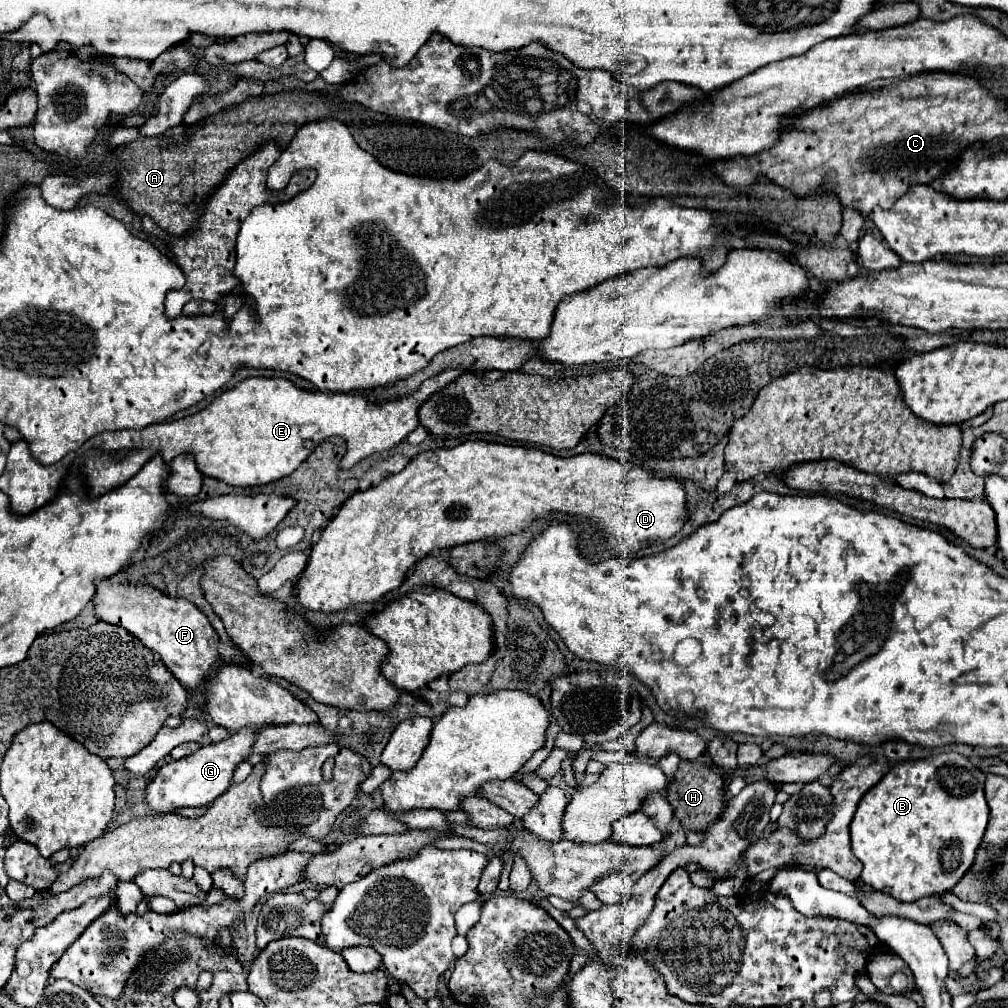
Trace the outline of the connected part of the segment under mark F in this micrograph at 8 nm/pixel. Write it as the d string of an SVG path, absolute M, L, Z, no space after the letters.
M113 578L95 582L95 618L115 624L137 636L149 650L157 652L163 664L185 688L199 688L219 660L219 636L207 616L185 598L171 598L149 584L119 584Z

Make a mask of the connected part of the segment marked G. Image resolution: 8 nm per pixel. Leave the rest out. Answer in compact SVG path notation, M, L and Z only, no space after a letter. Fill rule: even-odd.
M241 730L241 734L231 734L231 738L221 742L211 742L201 746L195 754L169 762L159 768L153 782L147 786L147 804L155 814L167 814L177 808L195 808L195 806L209 806L217 796L221 796L229 784L233 770L239 766L241 760L247 760L251 748L257 740L259 730Z

